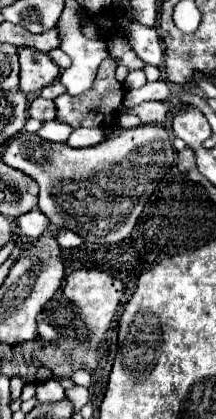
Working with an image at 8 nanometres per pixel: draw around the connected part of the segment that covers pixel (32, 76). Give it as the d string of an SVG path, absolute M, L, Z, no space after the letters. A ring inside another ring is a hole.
M19 48L19 64L21 64L21 90L25 94L49 86L59 76L59 66L51 62L51 58L45 52L33 48Z

